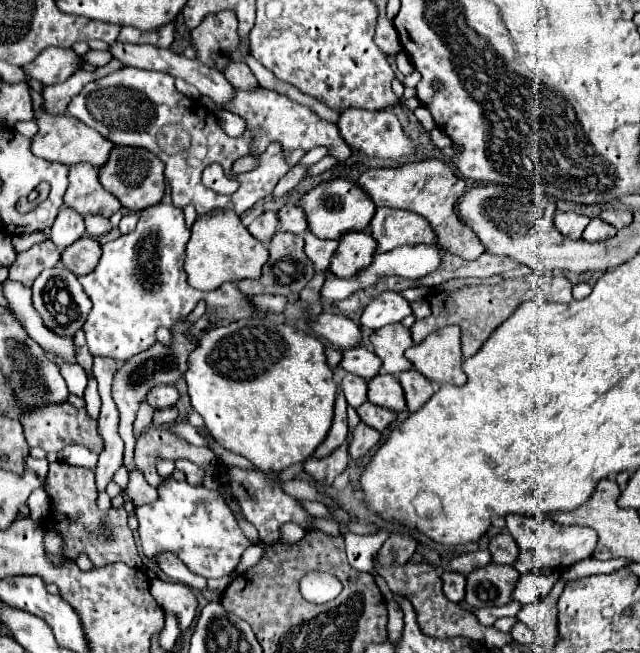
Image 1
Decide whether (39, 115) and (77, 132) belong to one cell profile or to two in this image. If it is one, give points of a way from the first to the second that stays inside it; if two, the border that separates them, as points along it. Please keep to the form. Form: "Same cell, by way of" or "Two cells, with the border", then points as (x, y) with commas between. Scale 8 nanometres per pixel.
Same cell, by way of (59, 123)

